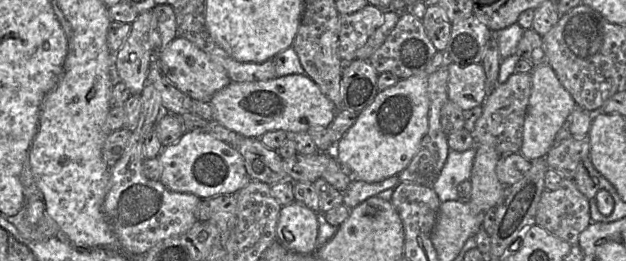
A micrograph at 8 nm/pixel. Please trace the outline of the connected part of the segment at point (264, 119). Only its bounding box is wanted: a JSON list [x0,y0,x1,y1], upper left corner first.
[209,74,337,138]

